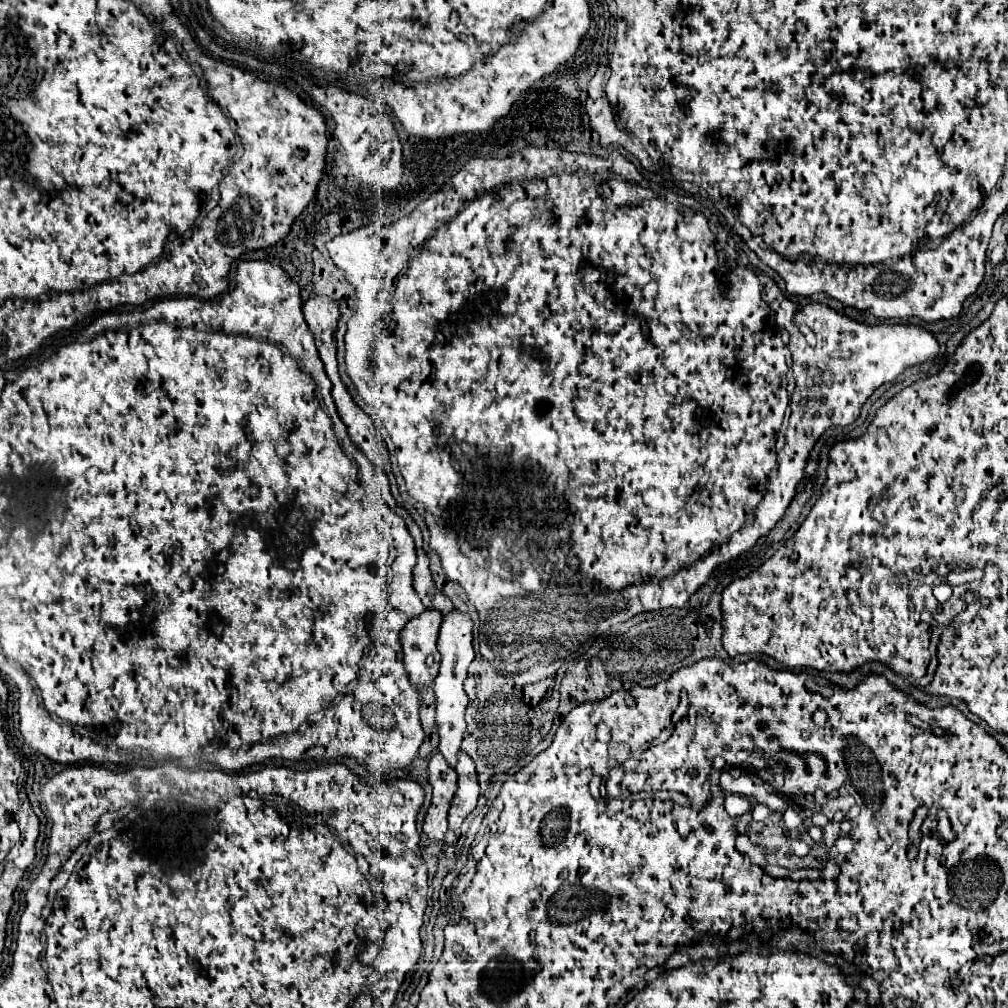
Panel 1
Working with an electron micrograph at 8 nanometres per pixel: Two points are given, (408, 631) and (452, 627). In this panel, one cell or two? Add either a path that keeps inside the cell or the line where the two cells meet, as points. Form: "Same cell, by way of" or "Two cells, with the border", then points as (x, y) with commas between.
Two cells, with the border (432, 688), (432, 684), (437, 678), (440, 669), (441, 654), (437, 649), (437, 639), (444, 616)

